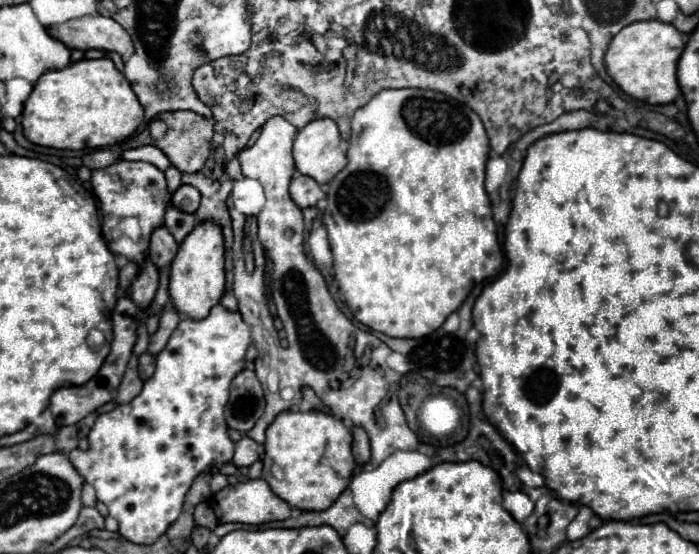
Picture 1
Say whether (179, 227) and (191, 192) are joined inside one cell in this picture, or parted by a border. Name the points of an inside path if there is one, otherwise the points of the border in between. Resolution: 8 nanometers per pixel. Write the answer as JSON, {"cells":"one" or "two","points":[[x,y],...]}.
{"cells":"two","points":[[171,203],[176,209],[179,209],[180,211],[196,214]]}

